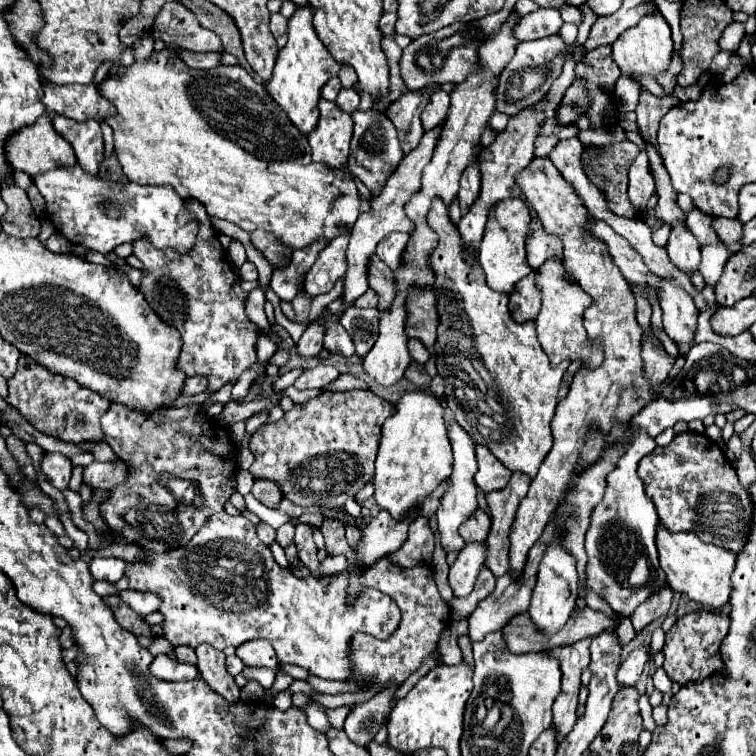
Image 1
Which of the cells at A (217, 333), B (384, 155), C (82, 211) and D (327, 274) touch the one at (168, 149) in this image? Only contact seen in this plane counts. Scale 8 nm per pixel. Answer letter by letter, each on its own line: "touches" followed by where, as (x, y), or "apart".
A: touches (200, 202)
B: touches (351, 173)
C: touches (158, 185)
D: touches (338, 235)

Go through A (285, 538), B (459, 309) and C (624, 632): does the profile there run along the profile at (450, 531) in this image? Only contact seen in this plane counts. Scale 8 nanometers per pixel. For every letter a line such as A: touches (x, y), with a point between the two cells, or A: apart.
A: apart
B: touches (465, 431)
C: apart

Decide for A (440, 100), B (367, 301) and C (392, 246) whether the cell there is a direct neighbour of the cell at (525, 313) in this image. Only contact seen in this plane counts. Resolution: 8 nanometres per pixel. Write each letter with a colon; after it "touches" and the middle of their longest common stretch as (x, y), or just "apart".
A: apart
B: apart
C: apart

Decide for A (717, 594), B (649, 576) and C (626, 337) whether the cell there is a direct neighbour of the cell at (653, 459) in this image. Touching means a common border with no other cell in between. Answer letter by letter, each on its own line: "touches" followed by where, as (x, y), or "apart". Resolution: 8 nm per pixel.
A: touches (698, 538)
B: touches (643, 485)
C: apart

